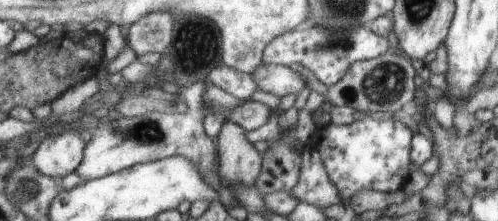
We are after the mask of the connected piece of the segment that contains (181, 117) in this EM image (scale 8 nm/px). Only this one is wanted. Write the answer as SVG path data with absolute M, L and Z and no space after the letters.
M194 82L188 88L182 88L181 94L184 99L186 113L161 113L150 111L137 117L122 117L121 115L111 122L102 120L94 129L92 138L85 146L85 159L76 170L78 176L86 182L96 180L130 168L137 164L156 162L172 156L182 156L198 166L200 176L206 184L210 184L215 191L220 188L219 162L215 139L205 133L205 126L202 120L207 116L202 106L202 88L205 82Z

